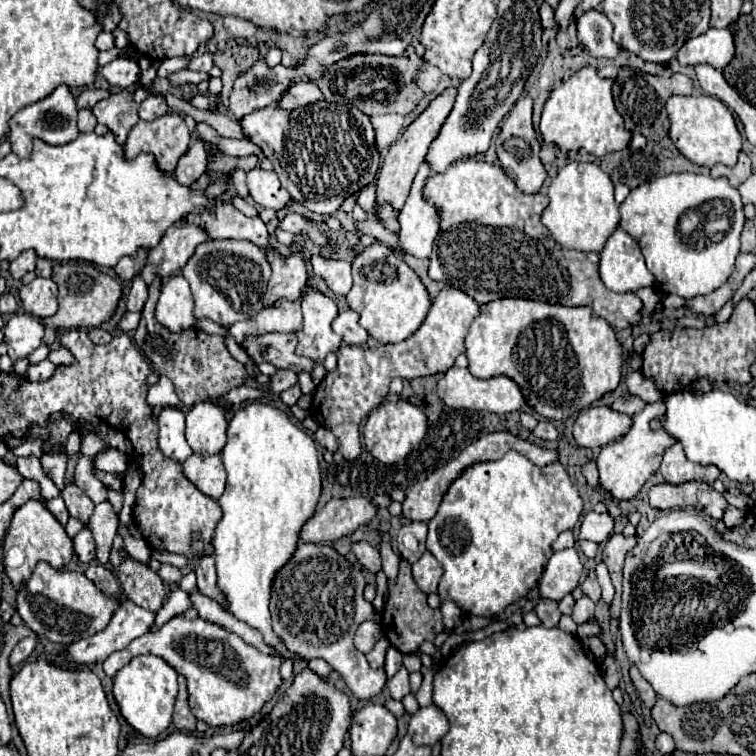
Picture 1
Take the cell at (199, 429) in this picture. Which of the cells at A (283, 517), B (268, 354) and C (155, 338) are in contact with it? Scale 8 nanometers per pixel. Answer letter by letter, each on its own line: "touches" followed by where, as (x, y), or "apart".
A: touches (226, 435)
B: apart
C: touches (197, 402)

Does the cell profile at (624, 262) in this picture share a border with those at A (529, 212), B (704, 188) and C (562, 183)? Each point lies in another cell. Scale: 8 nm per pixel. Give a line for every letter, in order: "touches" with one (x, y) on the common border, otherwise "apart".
A: touches (603, 282)
B: touches (640, 251)
C: touches (607, 238)

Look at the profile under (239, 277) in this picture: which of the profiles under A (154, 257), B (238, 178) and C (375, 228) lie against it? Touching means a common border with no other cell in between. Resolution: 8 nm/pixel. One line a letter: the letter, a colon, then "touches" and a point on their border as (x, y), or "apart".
A: touches (193, 253)
B: apart
C: apart

